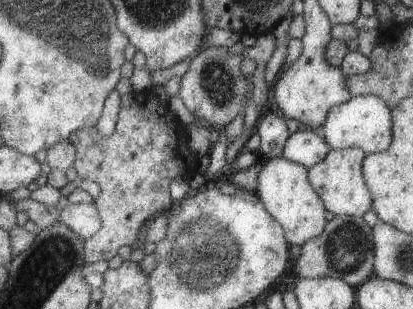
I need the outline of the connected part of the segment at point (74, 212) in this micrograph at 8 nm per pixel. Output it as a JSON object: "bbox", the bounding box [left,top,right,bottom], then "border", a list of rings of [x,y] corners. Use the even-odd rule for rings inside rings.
{"bbox":[60,202,100,240],"border":[[[68,202],[60,209],[60,221],[83,240],[93,236],[100,229],[100,216],[93,202]]]}

